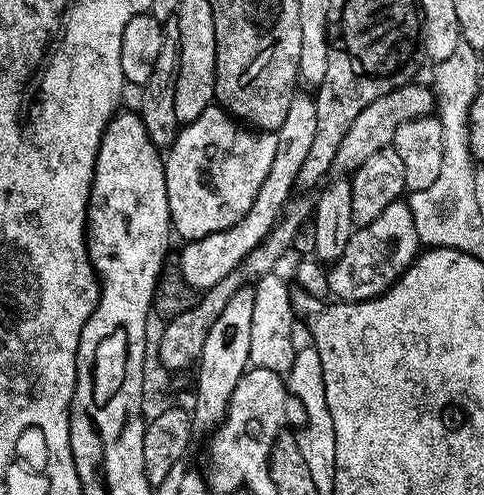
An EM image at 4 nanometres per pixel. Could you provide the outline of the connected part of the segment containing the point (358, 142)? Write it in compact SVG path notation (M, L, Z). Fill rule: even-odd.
M411 81L403 87L392 89L384 97L376 97L376 101L372 101L372 105L368 105L368 109L364 109L360 117L356 117L356 121L352 121L348 133L344 133L344 141L340 141L340 149L336 149L334 167L342 170L339 171L342 173L354 172L357 167L364 165L364 161L368 161L368 157L372 157L372 153L380 153L380 149L393 144L396 129L404 121L429 115L435 107L436 96L433 90L429 86L421 87L418 81Z

